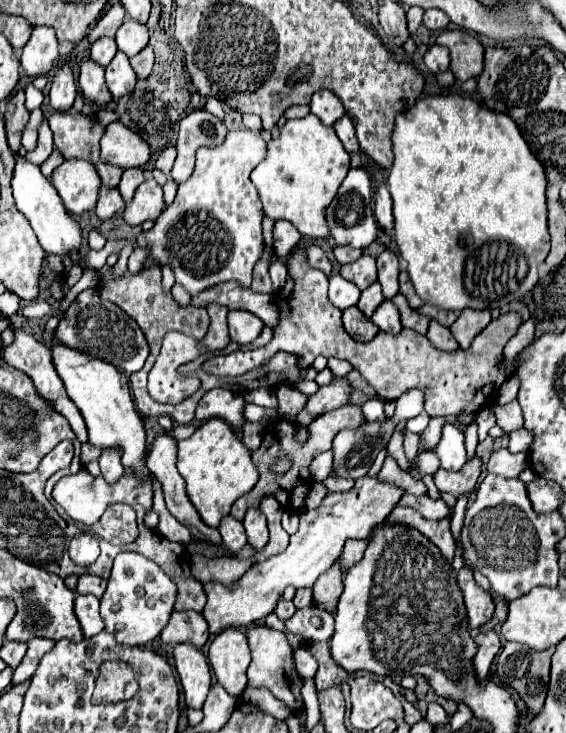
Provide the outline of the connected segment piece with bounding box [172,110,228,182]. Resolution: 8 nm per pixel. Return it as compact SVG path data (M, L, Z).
M192 110L188 116L180 120L178 140L176 140L176 162L172 168L172 178L176 182L184 182L190 178L194 170L194 154L200 146L220 146L228 134L224 122L206 112L206 110Z

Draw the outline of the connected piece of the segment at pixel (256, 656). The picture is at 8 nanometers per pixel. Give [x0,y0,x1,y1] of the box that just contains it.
[247,625,306,714]

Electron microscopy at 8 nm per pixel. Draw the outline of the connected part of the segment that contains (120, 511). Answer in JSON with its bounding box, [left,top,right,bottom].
[78,504,138,546]

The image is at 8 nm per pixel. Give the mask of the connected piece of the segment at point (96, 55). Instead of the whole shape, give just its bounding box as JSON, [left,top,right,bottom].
[90,38,118,68]

